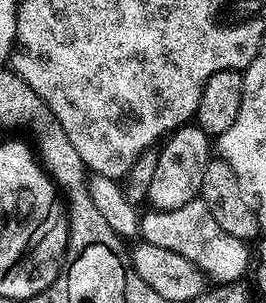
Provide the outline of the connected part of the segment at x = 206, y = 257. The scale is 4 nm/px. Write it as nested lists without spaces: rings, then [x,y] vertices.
[[[202,200],[182,204],[182,208],[173,210],[149,209],[149,214],[139,219],[140,234],[143,241],[158,248],[170,248],[170,252],[178,252],[178,256],[186,256],[209,279],[220,284],[236,284],[241,281],[248,270],[248,250],[245,239],[230,236],[230,232],[222,232],[218,220],[210,216],[210,208]]]

